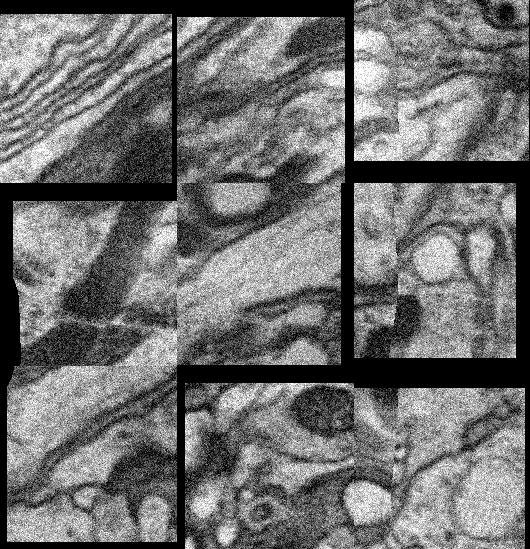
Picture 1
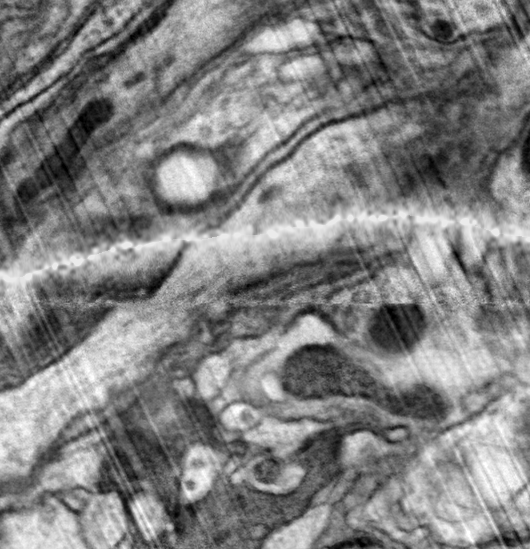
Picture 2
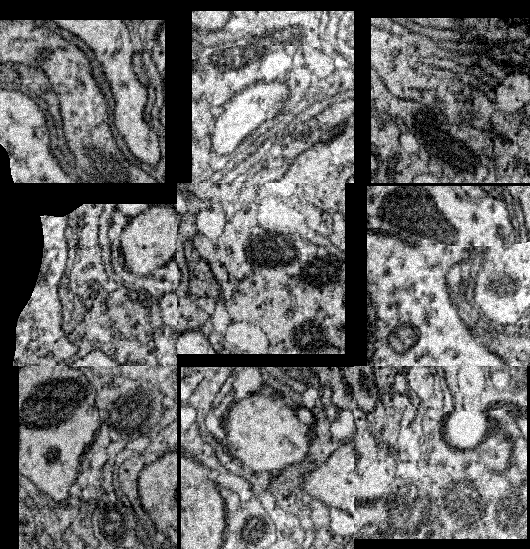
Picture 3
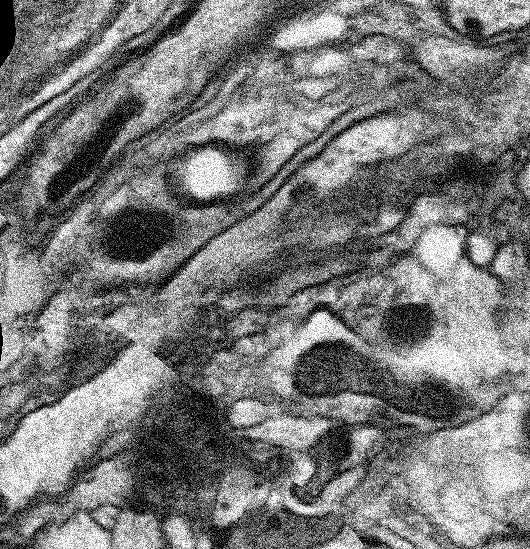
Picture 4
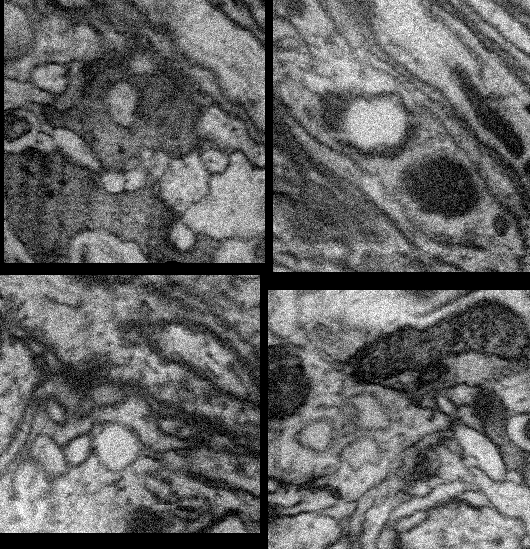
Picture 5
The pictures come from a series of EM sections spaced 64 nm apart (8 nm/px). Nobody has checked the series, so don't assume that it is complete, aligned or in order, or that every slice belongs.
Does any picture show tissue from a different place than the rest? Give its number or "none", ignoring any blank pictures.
3

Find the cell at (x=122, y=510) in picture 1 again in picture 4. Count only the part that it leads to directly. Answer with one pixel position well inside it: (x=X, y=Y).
(x=137, y=540)

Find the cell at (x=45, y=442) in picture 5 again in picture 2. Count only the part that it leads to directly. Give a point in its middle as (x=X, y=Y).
(x=503, y=273)

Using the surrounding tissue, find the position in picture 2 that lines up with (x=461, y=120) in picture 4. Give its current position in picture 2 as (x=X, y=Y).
(x=429, y=122)

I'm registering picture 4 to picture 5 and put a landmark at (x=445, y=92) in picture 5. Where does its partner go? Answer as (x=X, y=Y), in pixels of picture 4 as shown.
(x=129, y=140)

